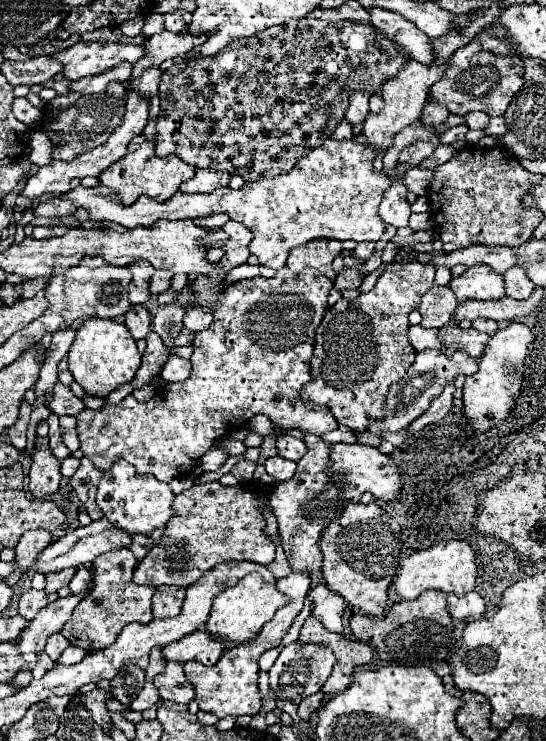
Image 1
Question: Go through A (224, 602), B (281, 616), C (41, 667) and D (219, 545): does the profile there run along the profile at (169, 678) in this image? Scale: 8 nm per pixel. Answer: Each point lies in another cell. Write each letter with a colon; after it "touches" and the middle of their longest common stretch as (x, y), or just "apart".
A: apart
B: touches (188, 681)
C: apart
D: apart

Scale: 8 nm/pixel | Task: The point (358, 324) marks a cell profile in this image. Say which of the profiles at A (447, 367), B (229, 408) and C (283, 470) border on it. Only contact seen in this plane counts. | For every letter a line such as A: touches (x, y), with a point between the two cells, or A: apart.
A: touches (388, 390)
B: touches (310, 375)
C: apart

